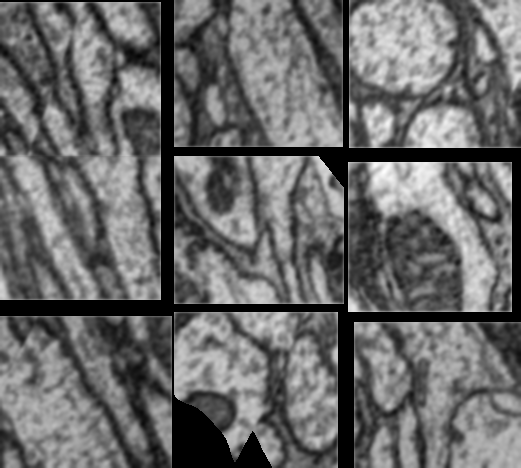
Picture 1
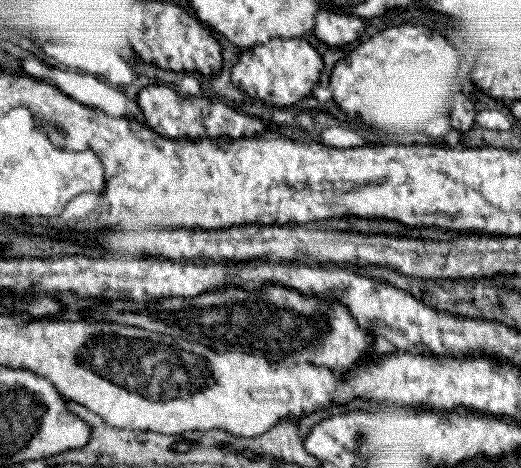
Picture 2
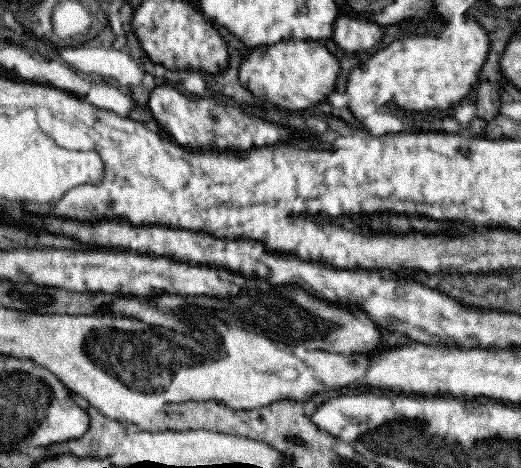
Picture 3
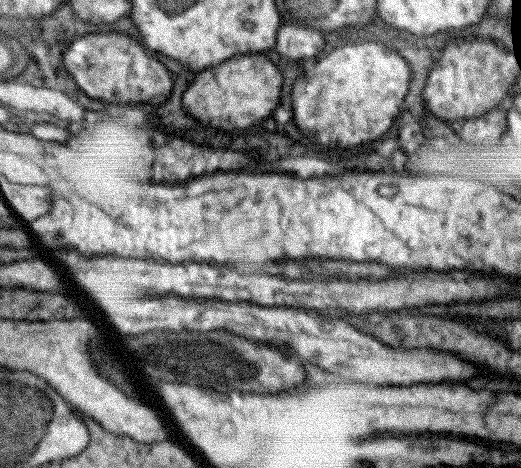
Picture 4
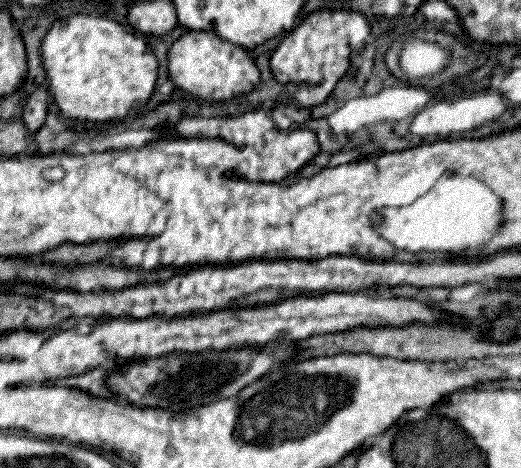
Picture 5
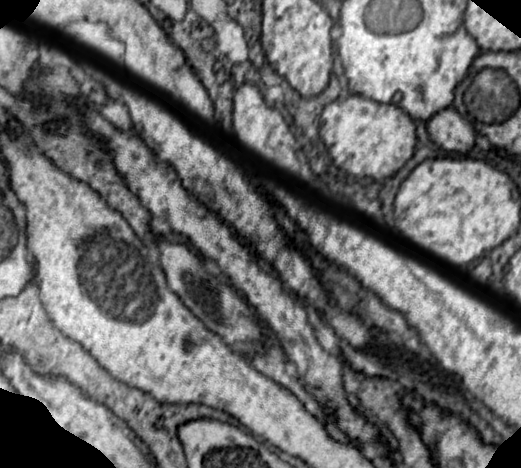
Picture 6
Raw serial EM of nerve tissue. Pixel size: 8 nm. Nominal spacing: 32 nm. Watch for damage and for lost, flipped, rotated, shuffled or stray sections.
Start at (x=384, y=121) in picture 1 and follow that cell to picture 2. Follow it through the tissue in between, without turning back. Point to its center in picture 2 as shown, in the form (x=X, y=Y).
(x=337, y=29)

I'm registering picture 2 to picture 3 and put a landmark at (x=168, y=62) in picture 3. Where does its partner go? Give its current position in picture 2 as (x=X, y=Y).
(x=161, y=64)

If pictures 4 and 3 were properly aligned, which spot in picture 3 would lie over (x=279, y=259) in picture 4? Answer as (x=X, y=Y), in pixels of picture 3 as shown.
(x=354, y=214)

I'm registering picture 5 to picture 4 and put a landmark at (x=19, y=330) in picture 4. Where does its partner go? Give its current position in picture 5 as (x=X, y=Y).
(x=426, y=370)

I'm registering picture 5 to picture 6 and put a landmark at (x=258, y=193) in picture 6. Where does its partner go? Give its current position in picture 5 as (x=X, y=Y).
(x=214, y=269)

